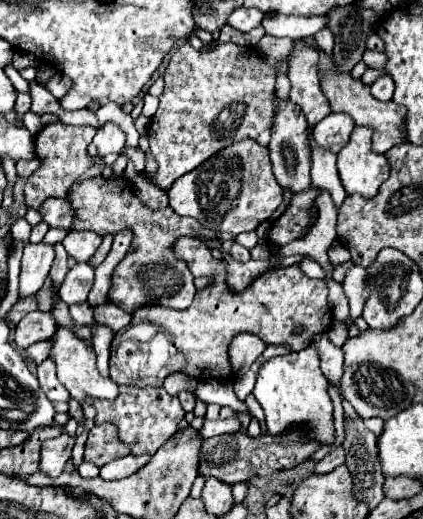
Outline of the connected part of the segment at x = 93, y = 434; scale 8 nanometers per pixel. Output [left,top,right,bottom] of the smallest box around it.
[83,424,130,468]

